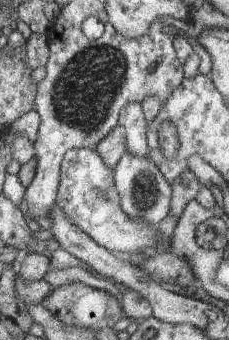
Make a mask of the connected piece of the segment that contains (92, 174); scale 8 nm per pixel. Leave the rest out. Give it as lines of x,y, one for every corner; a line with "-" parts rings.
92,148
71,149
65,155
61,167
61,186
57,204
77,226
80,226
92,239
111,252
124,252
147,256
164,254
172,249
174,234
168,238
167,248
158,248
160,240
158,228
151,226
146,220
134,219
124,211
120,192
115,184
115,168
111,168
101,153

